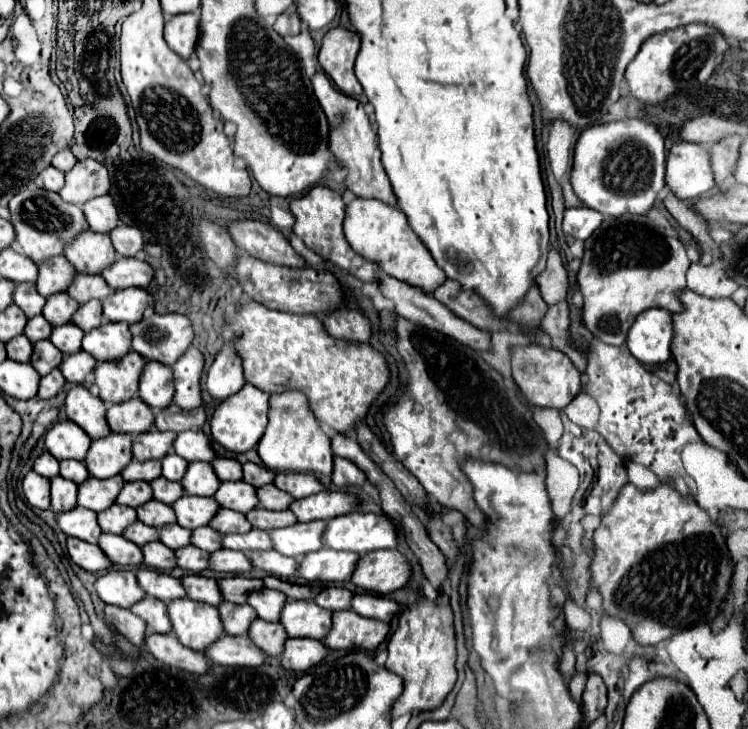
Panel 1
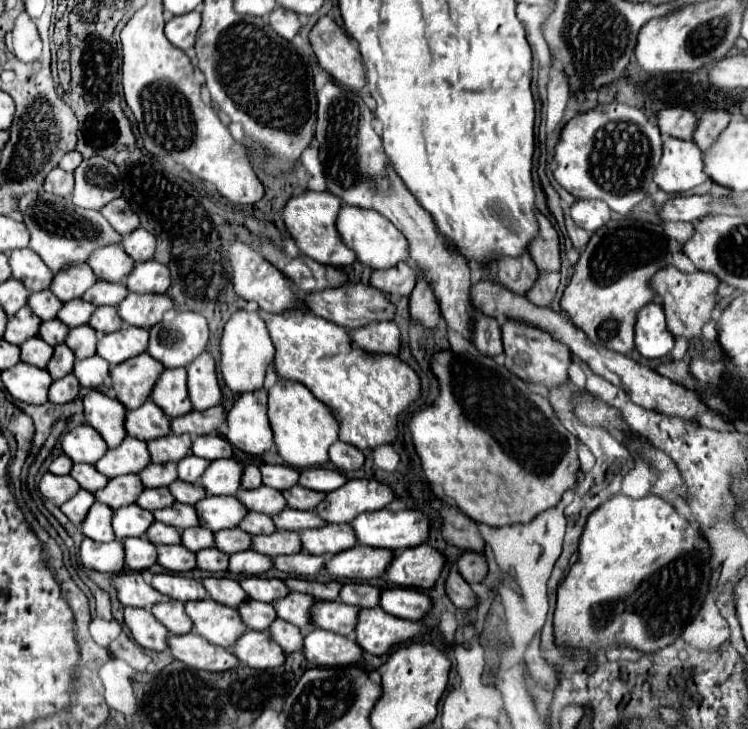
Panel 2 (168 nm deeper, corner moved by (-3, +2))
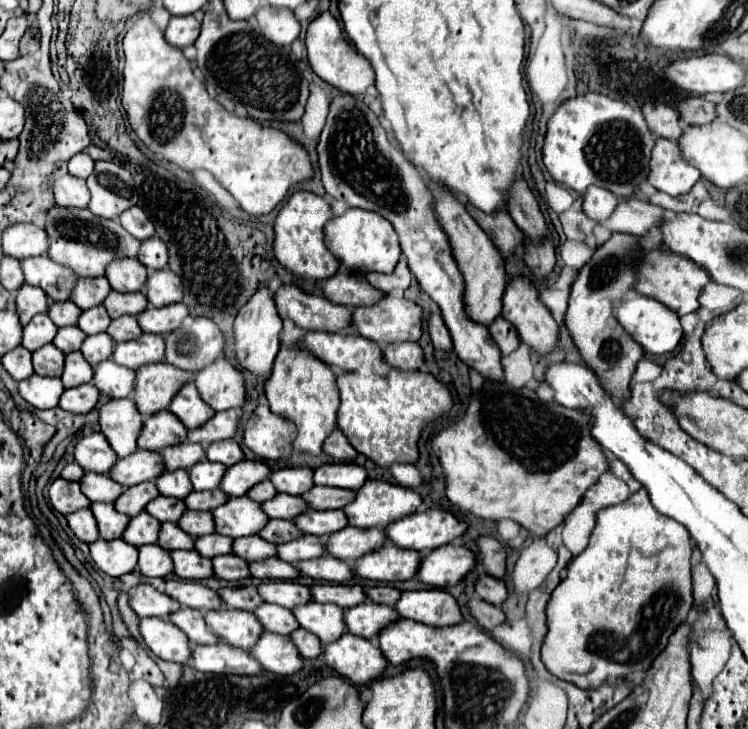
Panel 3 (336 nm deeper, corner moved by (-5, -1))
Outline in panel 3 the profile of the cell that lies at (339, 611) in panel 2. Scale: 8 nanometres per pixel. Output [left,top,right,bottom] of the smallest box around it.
[345,602,401,640]

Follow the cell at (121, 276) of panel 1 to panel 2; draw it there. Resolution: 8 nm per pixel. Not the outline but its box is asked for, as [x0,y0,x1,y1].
[127,259,171,293]

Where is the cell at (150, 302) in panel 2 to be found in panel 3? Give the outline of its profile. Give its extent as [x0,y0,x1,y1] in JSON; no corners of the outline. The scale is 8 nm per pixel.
[137,304,189,334]

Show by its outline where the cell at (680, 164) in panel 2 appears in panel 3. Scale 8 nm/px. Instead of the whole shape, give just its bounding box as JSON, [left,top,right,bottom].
[647,138,701,196]

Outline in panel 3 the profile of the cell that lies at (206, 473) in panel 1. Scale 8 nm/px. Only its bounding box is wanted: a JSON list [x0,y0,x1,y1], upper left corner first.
[221,460,271,496]

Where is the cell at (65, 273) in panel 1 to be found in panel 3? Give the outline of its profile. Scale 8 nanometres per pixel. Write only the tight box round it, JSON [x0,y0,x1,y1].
[71,278,111,310]

